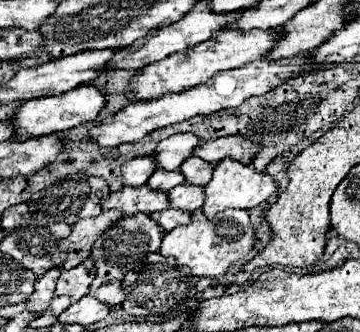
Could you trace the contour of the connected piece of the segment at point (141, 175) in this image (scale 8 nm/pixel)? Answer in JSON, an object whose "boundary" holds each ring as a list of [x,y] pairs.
{"boundary":[[[142,157],[142,159],[132,159],[124,165],[124,171],[126,173],[126,183],[124,187],[132,187],[132,183],[138,187],[138,185],[144,185],[148,181],[148,177],[156,171],[154,167],[154,161],[150,157]]]}

